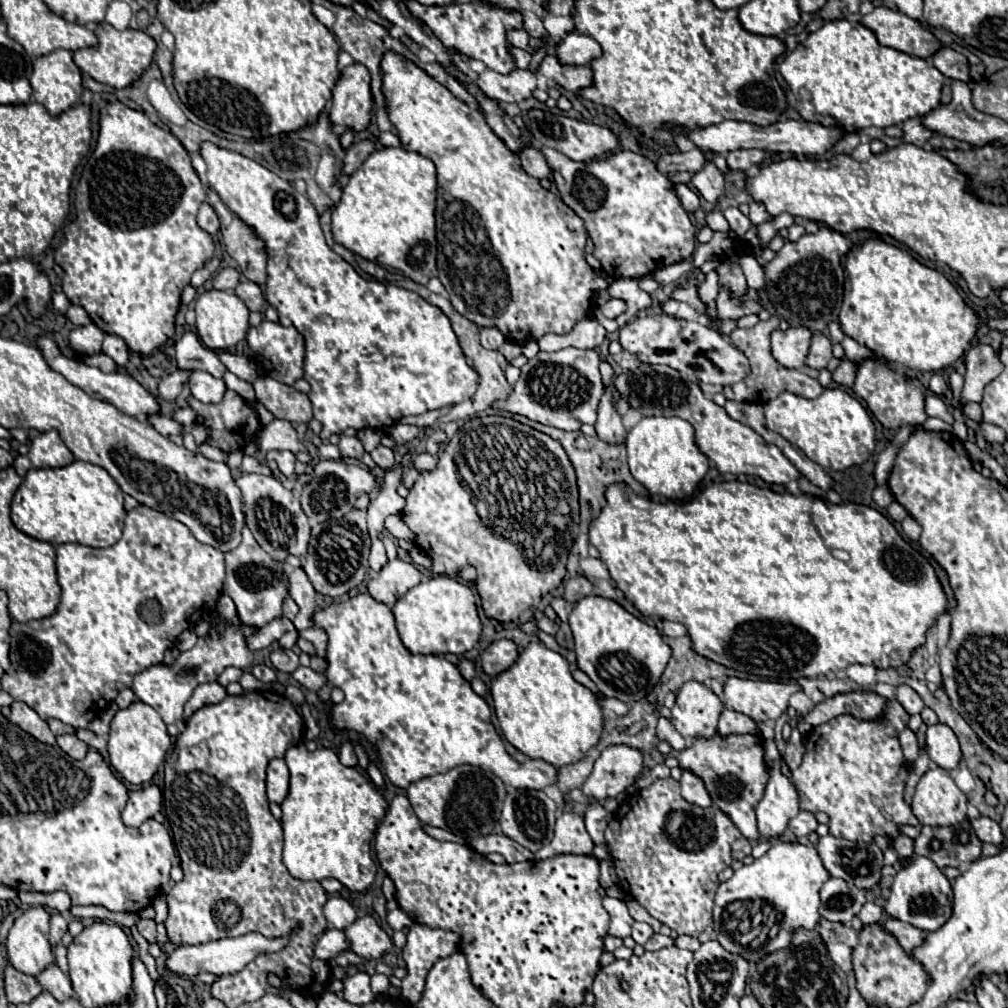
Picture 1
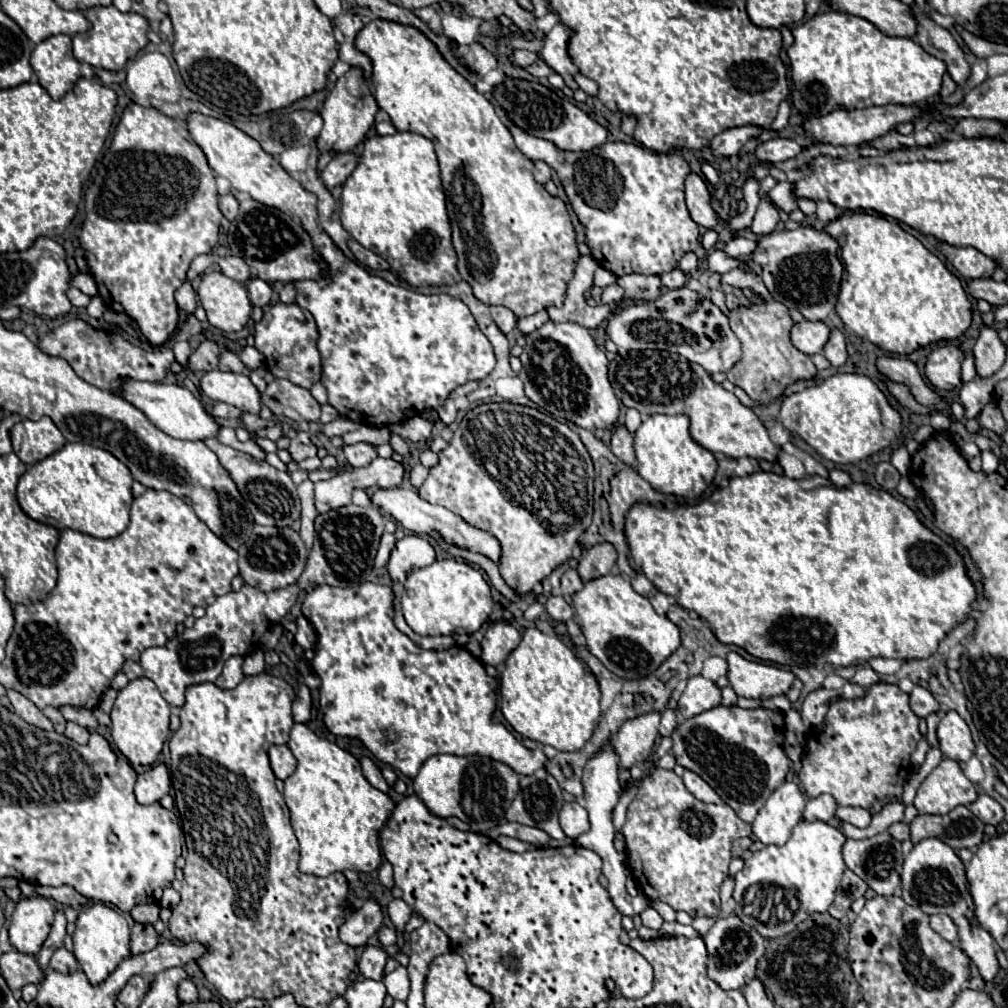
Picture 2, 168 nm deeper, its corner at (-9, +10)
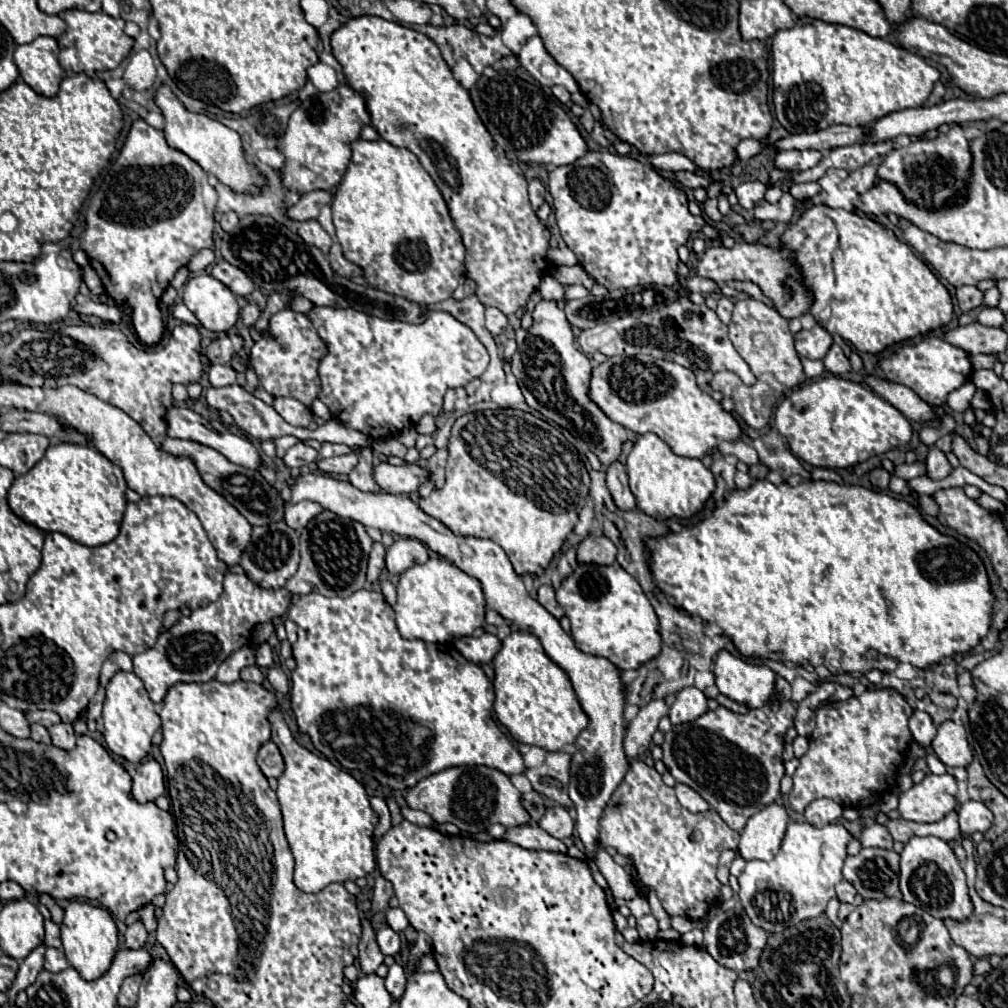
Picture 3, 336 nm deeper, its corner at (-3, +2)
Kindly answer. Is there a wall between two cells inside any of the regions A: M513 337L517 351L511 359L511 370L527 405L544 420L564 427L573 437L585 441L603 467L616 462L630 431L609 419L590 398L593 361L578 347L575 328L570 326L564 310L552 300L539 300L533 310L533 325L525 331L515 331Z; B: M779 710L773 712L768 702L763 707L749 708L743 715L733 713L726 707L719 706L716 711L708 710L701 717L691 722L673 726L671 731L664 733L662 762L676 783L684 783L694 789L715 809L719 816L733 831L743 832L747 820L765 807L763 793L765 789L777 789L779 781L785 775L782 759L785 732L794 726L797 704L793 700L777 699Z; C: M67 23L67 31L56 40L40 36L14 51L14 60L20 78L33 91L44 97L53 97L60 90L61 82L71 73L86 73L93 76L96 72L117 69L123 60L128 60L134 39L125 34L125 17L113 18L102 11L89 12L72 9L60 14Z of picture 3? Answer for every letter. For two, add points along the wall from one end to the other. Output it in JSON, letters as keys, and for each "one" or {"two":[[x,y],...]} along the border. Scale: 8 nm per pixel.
{"A":"one","B":"one","C":{"two":[[56,39],[59,50],[58,62],[67,74]]}}

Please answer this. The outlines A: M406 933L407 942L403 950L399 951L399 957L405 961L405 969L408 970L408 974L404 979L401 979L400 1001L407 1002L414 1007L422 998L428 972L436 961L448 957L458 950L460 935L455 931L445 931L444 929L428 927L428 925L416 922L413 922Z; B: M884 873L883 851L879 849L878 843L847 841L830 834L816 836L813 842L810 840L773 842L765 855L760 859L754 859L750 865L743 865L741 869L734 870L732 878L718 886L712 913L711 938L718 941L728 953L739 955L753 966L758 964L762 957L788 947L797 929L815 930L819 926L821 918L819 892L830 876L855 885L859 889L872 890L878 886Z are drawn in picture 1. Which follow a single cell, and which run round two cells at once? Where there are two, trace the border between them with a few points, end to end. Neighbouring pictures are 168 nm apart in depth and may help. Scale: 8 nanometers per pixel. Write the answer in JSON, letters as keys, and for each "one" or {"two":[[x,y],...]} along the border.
{"A":"one","B":{"two":[[813,841],[817,855],[824,868],[831,875]]}}

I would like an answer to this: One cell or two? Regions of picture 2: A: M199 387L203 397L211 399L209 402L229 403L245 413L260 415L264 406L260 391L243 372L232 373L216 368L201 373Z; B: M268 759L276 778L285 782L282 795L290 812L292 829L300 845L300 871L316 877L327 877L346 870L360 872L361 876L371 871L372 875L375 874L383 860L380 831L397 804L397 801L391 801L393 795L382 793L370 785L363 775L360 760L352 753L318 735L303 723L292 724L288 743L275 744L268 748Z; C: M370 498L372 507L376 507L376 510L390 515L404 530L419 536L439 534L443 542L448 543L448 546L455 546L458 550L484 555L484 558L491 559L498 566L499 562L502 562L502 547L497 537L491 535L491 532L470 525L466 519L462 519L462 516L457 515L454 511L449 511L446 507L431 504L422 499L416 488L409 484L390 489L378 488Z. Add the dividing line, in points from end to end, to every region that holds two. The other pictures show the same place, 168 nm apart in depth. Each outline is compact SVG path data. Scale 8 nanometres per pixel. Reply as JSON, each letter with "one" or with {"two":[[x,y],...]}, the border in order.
{"A":"one","B":{"two":[[287,744],[294,756],[295,768],[284,781]]},"C":"one"}

